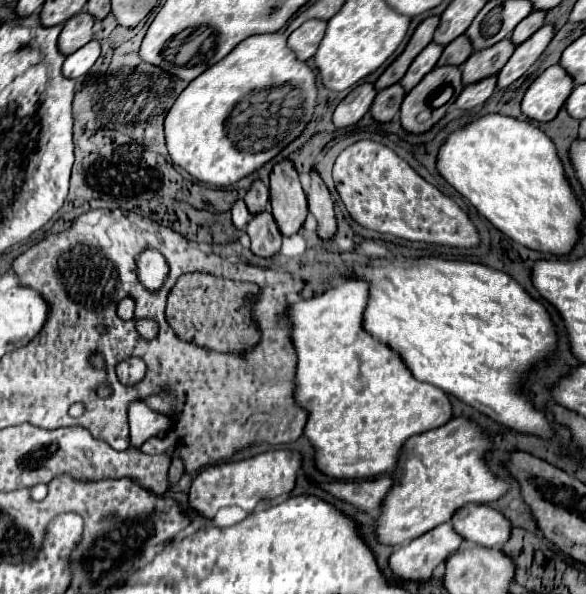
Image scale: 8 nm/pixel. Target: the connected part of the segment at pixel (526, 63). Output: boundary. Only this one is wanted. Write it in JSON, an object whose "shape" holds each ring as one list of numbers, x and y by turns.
{"shape":[[543,26,527,42,517,46,513,56,509,58,509,62,497,74,497,90,507,88,519,76,523,76,527,72,527,68,545,52,551,38,553,38,553,26]]}

